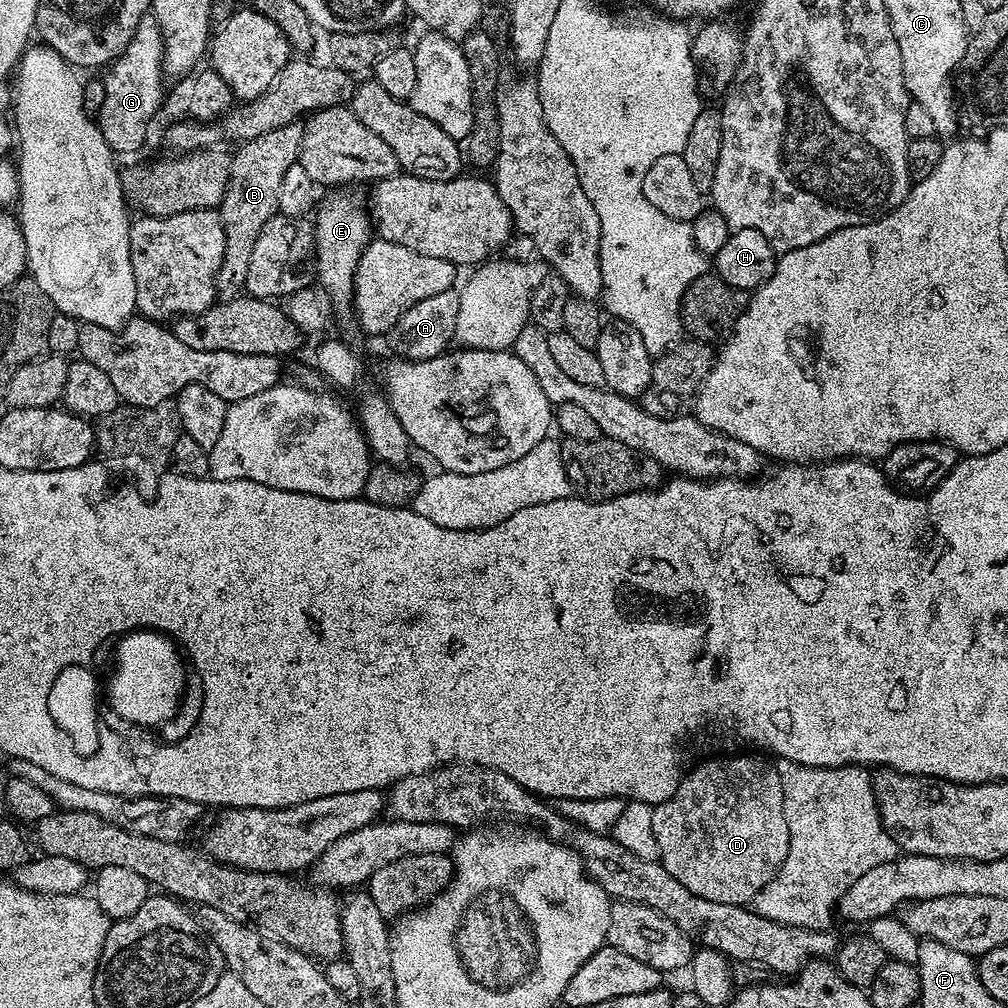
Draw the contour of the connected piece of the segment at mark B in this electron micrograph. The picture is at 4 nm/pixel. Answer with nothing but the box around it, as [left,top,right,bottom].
[216,122,304,301]

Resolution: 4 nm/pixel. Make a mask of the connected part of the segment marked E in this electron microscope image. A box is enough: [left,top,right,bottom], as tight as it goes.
[314,190,374,301]

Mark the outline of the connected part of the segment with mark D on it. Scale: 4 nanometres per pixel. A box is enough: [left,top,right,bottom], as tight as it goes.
[653,754,790,905]

